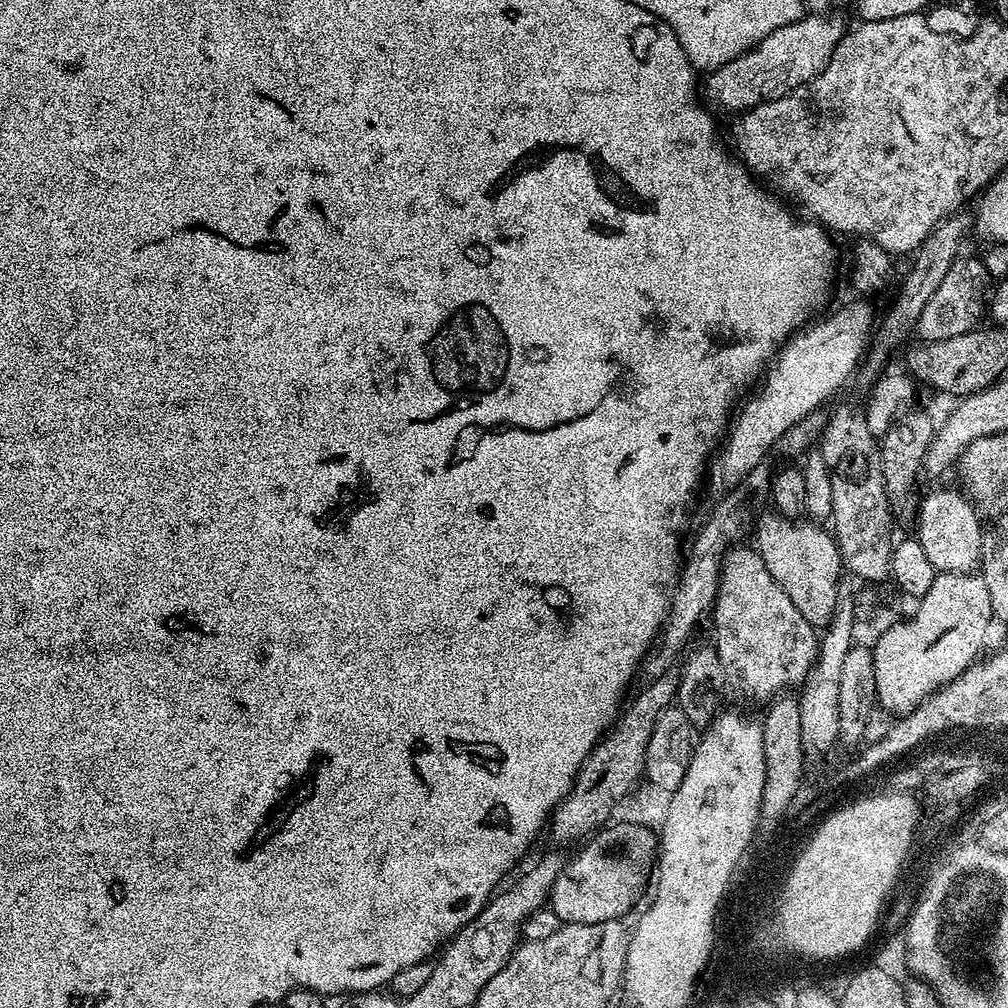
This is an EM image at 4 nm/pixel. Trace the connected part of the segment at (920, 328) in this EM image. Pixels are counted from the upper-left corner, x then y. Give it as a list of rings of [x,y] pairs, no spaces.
[[[961,255],[950,266],[950,270],[946,270],[946,278],[942,278],[942,286],[938,286],[934,294],[930,294],[930,302],[926,302],[922,314],[916,317],[915,335],[921,336],[921,341],[933,344],[972,331],[983,321],[980,319],[986,316],[986,301],[990,296],[988,282],[990,282],[990,275],[985,261]]]

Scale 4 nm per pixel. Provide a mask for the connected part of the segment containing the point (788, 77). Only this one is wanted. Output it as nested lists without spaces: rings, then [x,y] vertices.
[[[834,10],[805,14],[790,26],[782,26],[782,30],[774,30],[774,34],[762,38],[762,42],[755,44],[749,52],[743,52],[738,58],[715,69],[707,77],[708,92],[722,107],[737,114],[774,98],[782,98],[782,94],[810,82],[826,70],[845,31],[843,18]]]

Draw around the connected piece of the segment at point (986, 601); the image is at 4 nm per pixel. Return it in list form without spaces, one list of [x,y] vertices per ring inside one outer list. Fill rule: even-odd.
[[[953,572],[936,575],[934,586],[920,597],[918,612],[908,620],[898,620],[871,648],[879,707],[895,714],[914,711],[927,696],[935,694],[976,663],[985,651],[984,639],[991,624],[994,617],[990,590],[986,590],[983,575]]]

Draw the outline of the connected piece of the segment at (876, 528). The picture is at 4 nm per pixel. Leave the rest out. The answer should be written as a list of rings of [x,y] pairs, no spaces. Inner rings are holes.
[[[848,404],[842,405],[836,413],[831,413],[822,440],[825,445],[844,448],[844,453],[836,460],[836,468],[834,464],[831,469],[834,510],[830,521],[843,567],[863,582],[889,579],[894,547],[894,509],[888,498],[888,488],[884,485],[880,446],[877,437],[868,429],[867,415],[861,409],[859,412]]]

